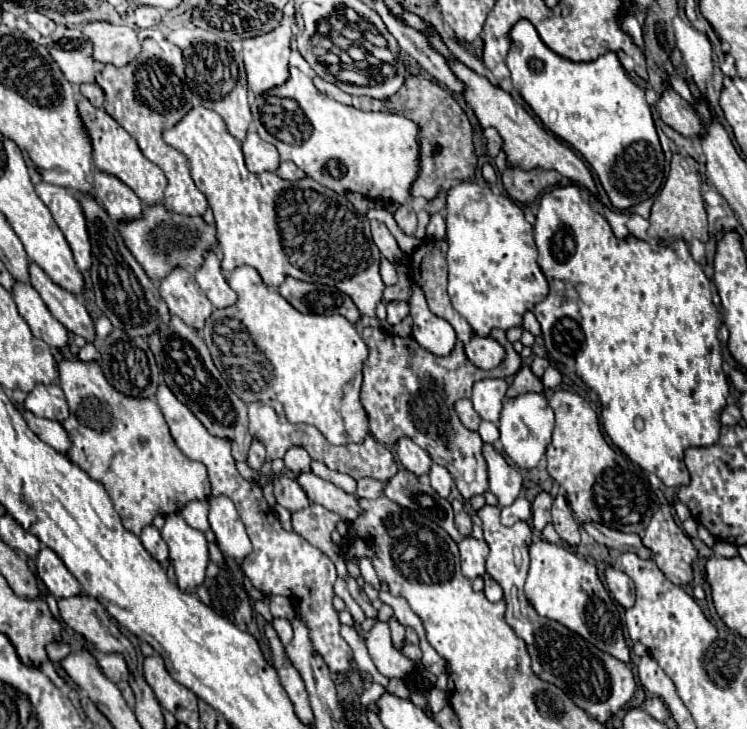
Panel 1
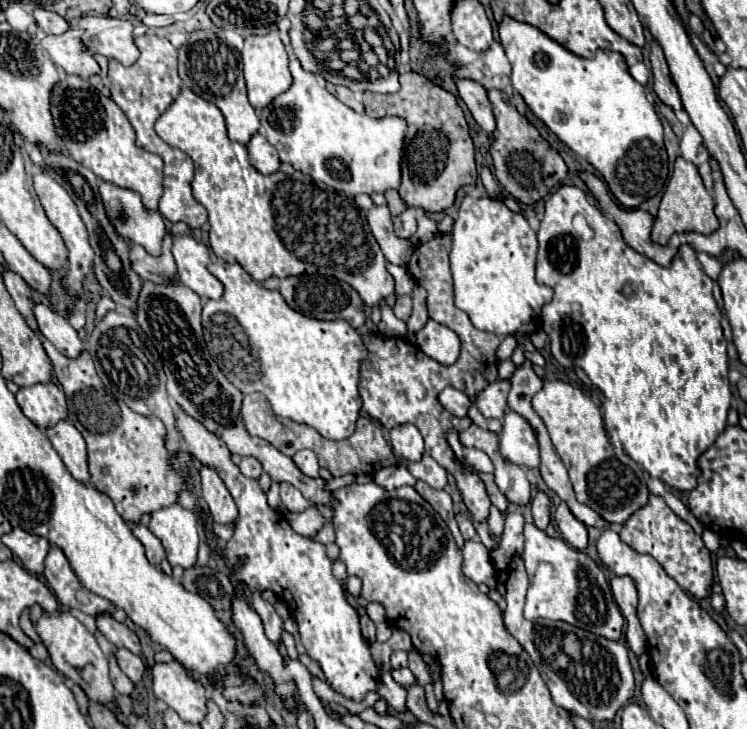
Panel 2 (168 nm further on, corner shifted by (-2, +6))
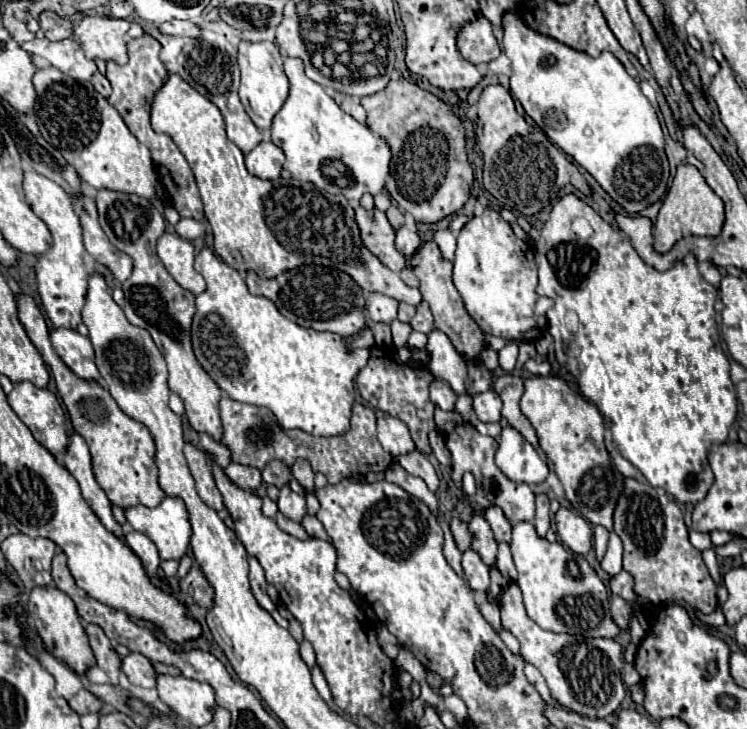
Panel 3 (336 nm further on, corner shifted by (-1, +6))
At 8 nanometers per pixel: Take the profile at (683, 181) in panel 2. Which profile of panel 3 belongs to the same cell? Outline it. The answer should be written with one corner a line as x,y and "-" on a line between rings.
680,165
672,187
668,189
664,203
658,213
658,221
654,227
654,249
658,253
668,253
676,241
688,235
700,237
718,237
724,225
724,203
722,199
708,187
702,173
692,165

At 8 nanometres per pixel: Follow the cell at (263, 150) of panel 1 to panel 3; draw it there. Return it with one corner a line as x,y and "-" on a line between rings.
262,141
246,155
246,169
260,179
272,181
280,177
284,159
286,157
280,147
276,147
272,141

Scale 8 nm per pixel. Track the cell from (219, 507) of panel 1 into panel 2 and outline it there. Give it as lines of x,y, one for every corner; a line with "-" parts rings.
201,465
199,473
201,473
201,499
207,503
213,521
221,525
233,525
239,517
239,509
229,489
223,485
223,479
205,465

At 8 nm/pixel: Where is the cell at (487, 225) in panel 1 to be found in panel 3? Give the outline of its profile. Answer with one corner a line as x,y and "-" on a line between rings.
486,207
480,217
472,217
458,235
454,285
464,299
466,311
484,333
502,339
536,341
546,331
546,311
554,301
536,293
534,251
512,233
512,227
492,207

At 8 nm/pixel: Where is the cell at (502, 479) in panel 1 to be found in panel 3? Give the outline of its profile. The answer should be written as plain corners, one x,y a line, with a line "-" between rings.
462,423
456,425
448,435
446,435
446,447
450,451
450,479
456,487
462,487
462,475
472,473
476,479
476,495
464,495
468,503
476,503
476,511
486,511
490,505
500,507
506,513
506,519
510,523
518,521
532,521
534,519
534,493
526,483
514,483
510,481
494,463
494,453
498,449
498,441
492,437
480,435
474,425

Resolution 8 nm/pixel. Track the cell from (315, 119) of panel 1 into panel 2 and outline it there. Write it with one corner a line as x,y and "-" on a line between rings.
295,57
289,69
293,85
259,111
263,135
277,149
279,159
311,175
315,183
325,183
343,193
371,195
399,189
403,137
407,133
403,117
375,119
367,113
355,113
321,87
315,75
307,73

